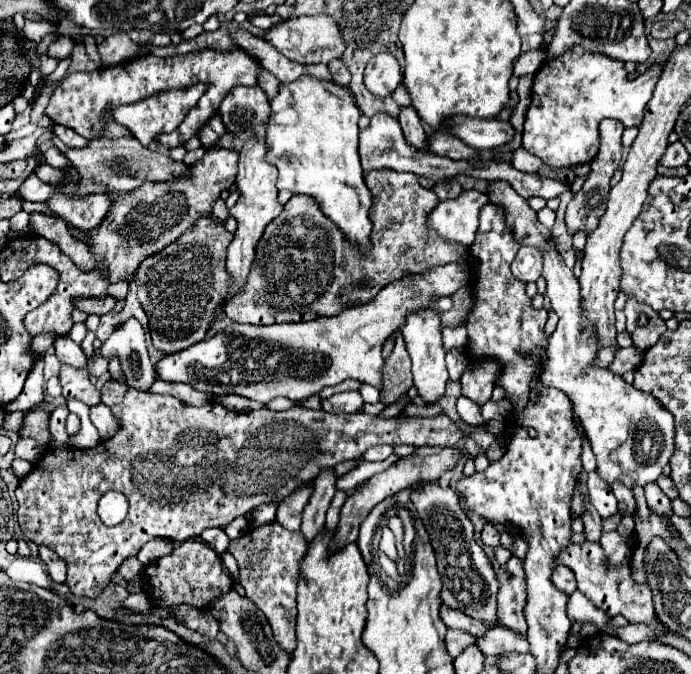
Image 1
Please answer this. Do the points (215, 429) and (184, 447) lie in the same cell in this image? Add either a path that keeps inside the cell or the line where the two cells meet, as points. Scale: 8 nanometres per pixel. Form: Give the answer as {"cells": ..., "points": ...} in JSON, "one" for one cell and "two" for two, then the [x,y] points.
{"cells":"one","points":[[195,426]]}

